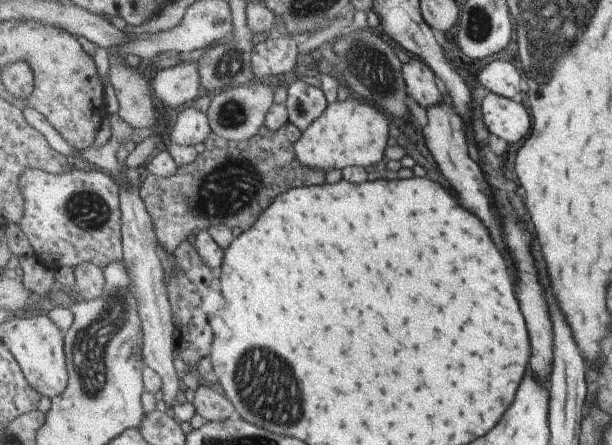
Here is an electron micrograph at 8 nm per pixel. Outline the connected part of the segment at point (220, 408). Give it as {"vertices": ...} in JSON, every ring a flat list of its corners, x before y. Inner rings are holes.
{"vertices":[[200,384,195,390,193,404,204,421,226,421,236,415,234,405,224,393,217,393,210,385]]}

